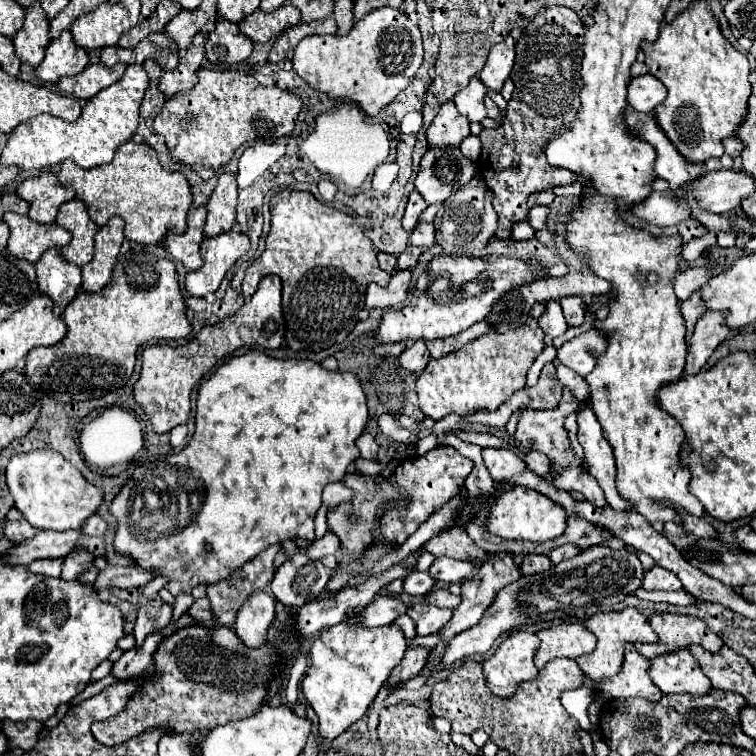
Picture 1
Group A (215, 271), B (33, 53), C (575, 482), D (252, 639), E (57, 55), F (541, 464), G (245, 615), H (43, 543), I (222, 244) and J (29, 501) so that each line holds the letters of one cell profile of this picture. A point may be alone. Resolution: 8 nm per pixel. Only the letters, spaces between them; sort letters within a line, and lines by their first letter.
A I
B
C
D G
E
F
H
J

